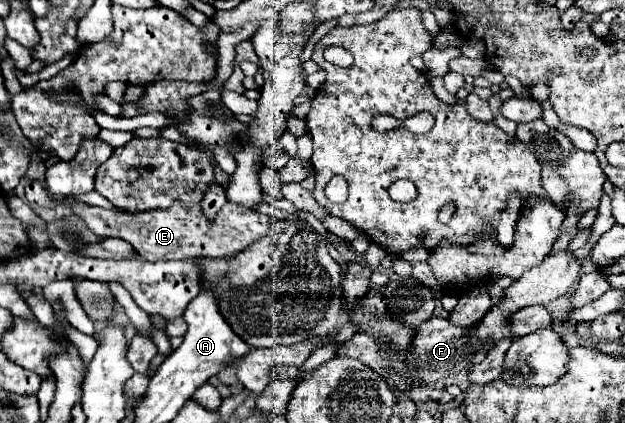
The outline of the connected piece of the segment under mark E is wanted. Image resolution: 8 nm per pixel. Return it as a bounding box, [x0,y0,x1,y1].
[73,203,271,261]

